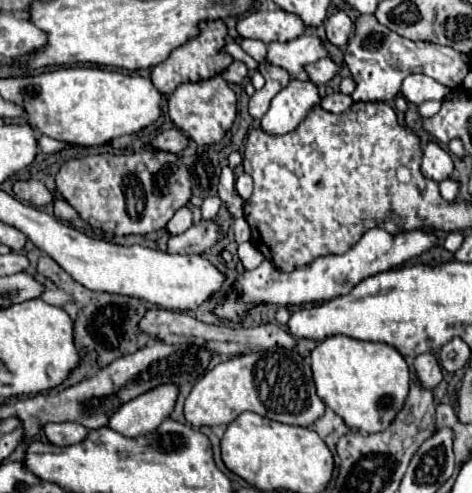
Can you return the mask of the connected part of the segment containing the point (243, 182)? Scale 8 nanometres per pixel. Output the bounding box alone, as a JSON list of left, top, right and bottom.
[235,173,253,199]

